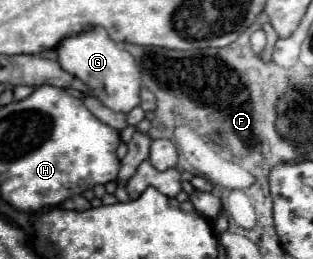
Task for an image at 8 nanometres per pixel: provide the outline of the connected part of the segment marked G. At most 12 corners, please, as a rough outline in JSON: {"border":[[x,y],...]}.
{"border":[[103,28],[65,38],[59,64],[115,112],[139,106],[133,56]]}

